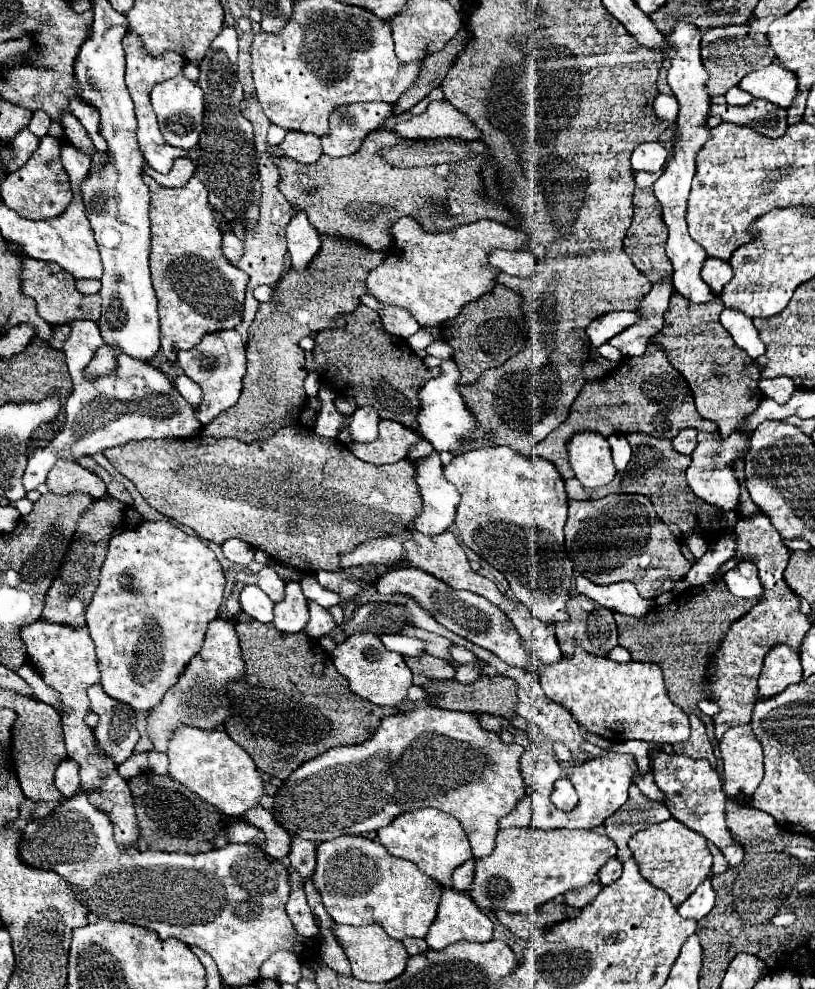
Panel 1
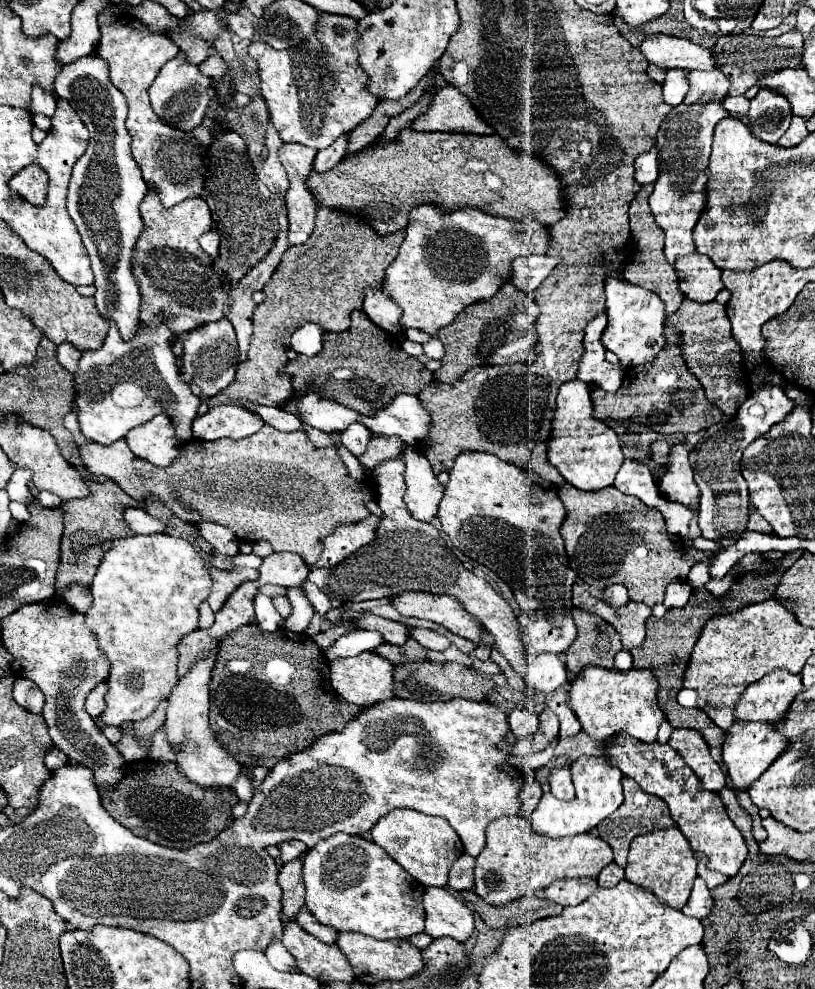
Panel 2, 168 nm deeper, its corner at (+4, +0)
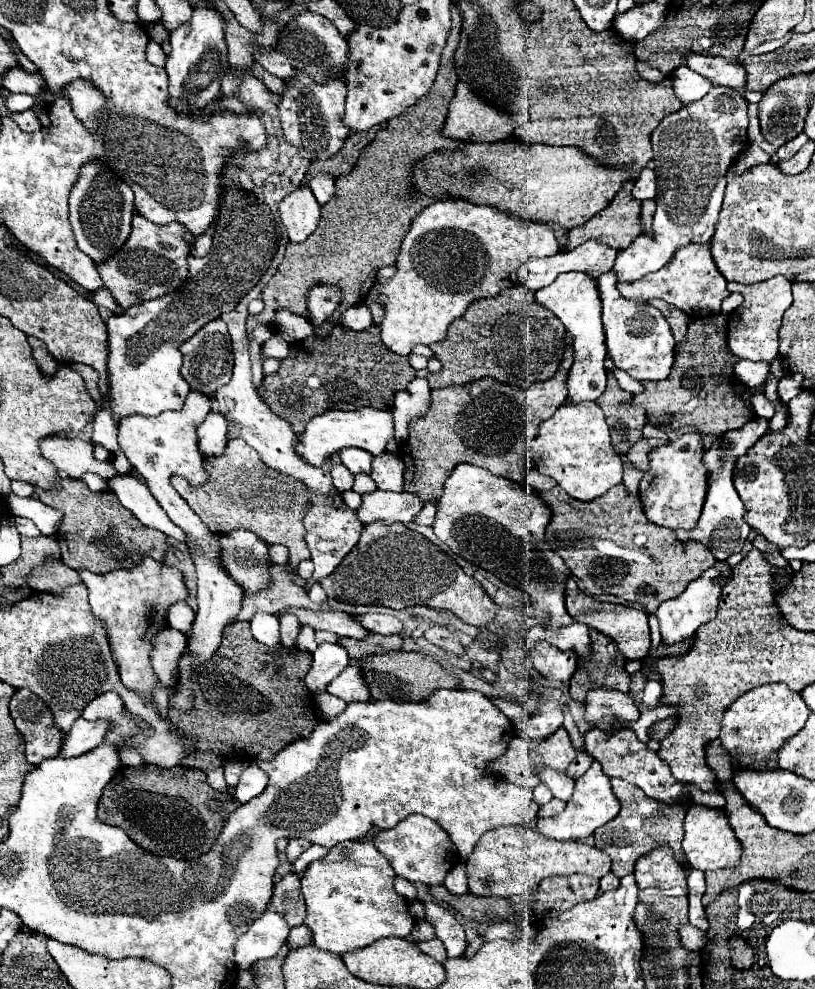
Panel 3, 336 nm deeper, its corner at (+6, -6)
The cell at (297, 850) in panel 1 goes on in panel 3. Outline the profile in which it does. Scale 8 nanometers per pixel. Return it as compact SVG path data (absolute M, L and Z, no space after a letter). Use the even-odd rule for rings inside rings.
M294 872L282 876L282 880L274 886L272 908L286 920L290 928L304 922L306 916L304 898L300 894L300 878Z

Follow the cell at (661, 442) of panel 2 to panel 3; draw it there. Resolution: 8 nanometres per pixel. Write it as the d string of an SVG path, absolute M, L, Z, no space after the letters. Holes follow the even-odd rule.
M640 440L638 444L634 444L628 452L626 452L626 456L630 458L630 462L638 468L638 470L644 470L646 472L646 468L650 468L650 460L648 460L648 454L650 454L650 444L648 444L648 440Z

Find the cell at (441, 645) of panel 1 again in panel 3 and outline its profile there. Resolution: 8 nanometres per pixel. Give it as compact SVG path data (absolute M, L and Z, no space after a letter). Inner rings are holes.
M292 608L292 610L282 610L278 614L284 614L284 612L296 614L300 624L308 624L314 630L330 630L338 636L348 636L348 638L356 638L356 640L362 640L362 636L370 634L368 628L362 628L358 624L358 620L346 612L314 612L314 610Z

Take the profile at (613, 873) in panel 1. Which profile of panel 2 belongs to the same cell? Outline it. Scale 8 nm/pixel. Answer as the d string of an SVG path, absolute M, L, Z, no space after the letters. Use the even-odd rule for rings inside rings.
M614 862L598 874L598 886L616 886L620 880L624 880L624 870Z

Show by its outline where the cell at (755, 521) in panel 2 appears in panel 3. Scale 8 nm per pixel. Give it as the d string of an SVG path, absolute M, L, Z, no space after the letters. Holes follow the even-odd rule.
M756 534L756 538L754 538L752 544L754 544L754 548L758 548L758 550L768 558L770 564L774 564L774 566L778 566L778 568L790 568L788 560L784 560L784 558L780 556L780 548L774 546L772 542L766 542L762 534Z

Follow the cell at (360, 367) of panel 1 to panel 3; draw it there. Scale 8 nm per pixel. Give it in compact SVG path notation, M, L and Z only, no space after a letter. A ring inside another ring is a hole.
M372 324L366 330L354 332L346 326L334 326L328 338L306 338L302 342L290 344L290 354L280 360L280 368L274 374L264 378L264 402L270 410L278 416L284 416L294 432L302 434L308 420L326 412L326 410L358 410L364 406L372 406L378 410L390 410L394 406L394 396L400 390L406 390L408 384L414 380L416 370L408 364L406 356L398 356L390 352L380 340L380 326Z

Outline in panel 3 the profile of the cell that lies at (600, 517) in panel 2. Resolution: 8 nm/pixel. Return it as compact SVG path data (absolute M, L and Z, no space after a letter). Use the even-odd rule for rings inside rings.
M622 484L590 502L574 500L558 486L540 492L540 496L552 510L546 528L550 546L564 558L584 592L592 596L612 594L626 602L638 602L646 614L654 614L664 600L680 596L692 580L716 562L706 546L680 542L670 528L650 524L636 498L630 498Z

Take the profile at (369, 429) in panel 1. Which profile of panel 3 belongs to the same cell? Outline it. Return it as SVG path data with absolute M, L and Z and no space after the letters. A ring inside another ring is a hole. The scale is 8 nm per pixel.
M344 448L340 460L352 474L370 472L370 462L372 462L370 452L362 452L360 448Z

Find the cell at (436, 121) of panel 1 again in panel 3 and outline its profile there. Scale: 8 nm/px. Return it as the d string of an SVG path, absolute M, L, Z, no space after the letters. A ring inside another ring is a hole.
M464 82L456 84L456 94L448 106L448 116L446 116L446 124L442 128L442 134L446 138L456 138L456 140L472 140L472 142L498 142L498 140L506 140L514 134L514 128L518 124L524 124L528 120L528 110L524 110L522 114L516 116L508 116L498 112L492 106L486 106L474 92L468 90L468 86Z

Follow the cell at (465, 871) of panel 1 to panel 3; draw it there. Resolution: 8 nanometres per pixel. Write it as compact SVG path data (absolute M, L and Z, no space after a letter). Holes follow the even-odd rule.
M464 862L456 864L444 880L444 886L448 888L448 892L452 894L466 894L468 892L468 876L466 876L466 866Z

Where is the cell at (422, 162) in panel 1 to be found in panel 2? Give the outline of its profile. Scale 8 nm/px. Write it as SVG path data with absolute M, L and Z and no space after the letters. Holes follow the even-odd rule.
M408 128L400 132L400 138L396 142L390 142L388 146L376 142L366 146L364 152L346 156L328 174L316 174L312 170L312 174L308 176L308 186L318 206L332 206L350 214L358 214L360 218L366 218L366 222L372 224L372 228L376 228L376 232L380 232L382 236L406 228L410 210L420 204L438 204L446 210L470 206L494 216L508 216L514 220L520 220L522 216L530 214L538 218L544 226L552 226L566 216L566 198L556 170L544 164L536 154L512 150L496 134L476 136L448 132L416 132Z

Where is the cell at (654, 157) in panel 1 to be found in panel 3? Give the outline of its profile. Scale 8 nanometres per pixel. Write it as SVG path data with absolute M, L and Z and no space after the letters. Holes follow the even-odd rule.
M644 168L640 172L640 176L634 182L632 196L636 200L646 200L646 198L654 198L656 196L656 174L654 174L652 168Z

